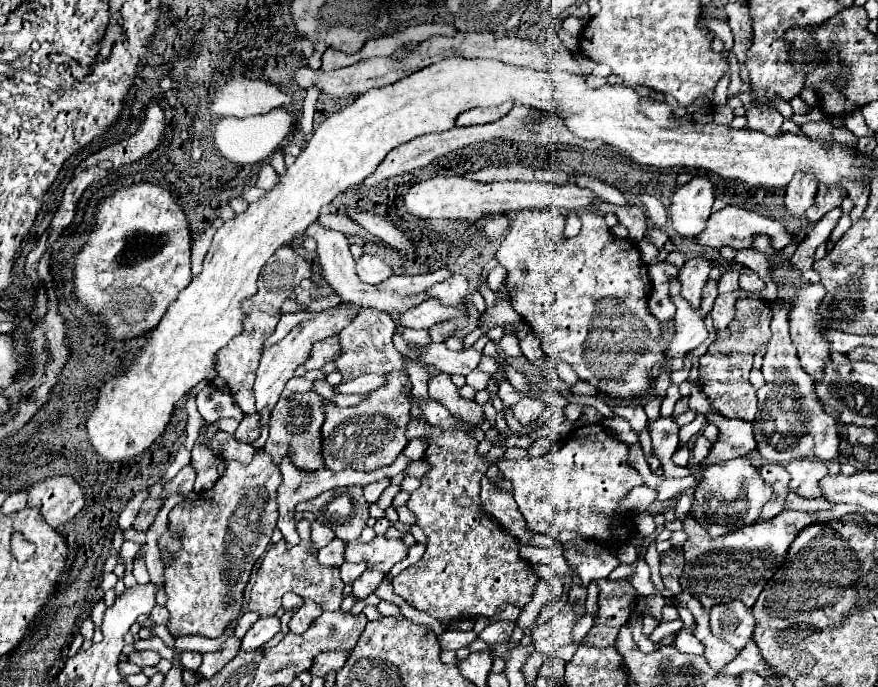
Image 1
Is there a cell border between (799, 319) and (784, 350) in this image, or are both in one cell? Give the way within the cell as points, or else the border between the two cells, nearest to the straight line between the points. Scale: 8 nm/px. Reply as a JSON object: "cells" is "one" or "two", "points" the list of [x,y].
{"cells":"two","points":[[789,297],[791,299],[789,332],[792,338],[792,343],[795,345],[800,367],[802,367],[802,369],[812,378],[812,381],[815,384]]}

